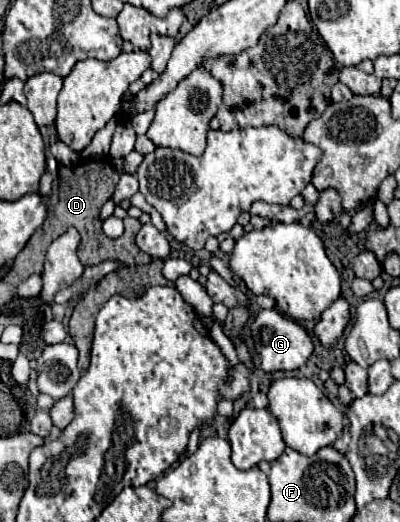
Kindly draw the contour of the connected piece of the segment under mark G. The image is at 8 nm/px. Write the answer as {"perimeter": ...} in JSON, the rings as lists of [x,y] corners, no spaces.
{"perimeter":[[[259,309],[259,313],[249,323],[249,335],[253,349],[259,355],[259,367],[267,373],[271,371],[295,371],[307,363],[313,355],[313,339],[295,319],[283,315],[277,309]]]}

